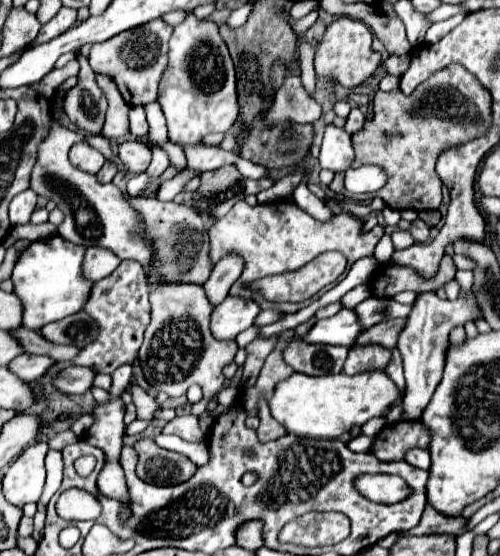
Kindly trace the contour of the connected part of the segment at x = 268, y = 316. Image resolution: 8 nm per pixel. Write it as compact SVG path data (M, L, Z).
M264 310L264 312L260 312L260 316L256 318L254 324L256 324L256 326L266 326L266 324L278 322L282 316L284 316L284 314L278 312L278 310Z

